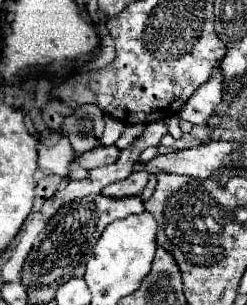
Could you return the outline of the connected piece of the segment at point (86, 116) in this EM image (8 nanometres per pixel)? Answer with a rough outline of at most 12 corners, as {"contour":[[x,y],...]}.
{"contour":[[97,106],[65,118],[77,154],[97,148],[105,120]]}

